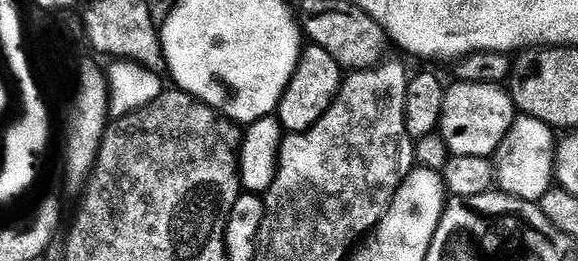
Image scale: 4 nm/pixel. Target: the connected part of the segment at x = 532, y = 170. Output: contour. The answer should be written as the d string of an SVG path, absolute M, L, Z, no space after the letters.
M516 116L493 158L493 177L498 188L522 201L538 202L556 180L557 133L541 119Z

